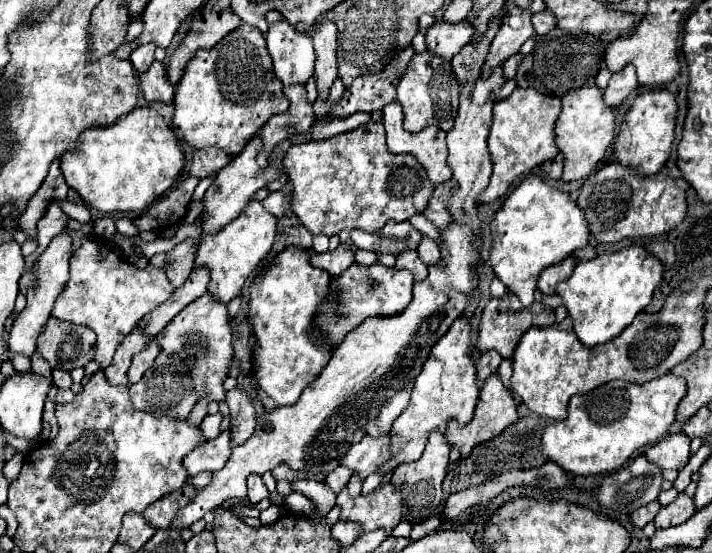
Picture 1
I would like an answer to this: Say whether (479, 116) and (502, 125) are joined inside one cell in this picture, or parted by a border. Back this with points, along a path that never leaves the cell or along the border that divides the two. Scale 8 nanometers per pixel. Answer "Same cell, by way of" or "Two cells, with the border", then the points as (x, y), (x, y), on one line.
Two cells, with the border (477, 201), (479, 195), (489, 186), (492, 175), (492, 161), (487, 139), (489, 129), (493, 124), (493, 107), (496, 103)

